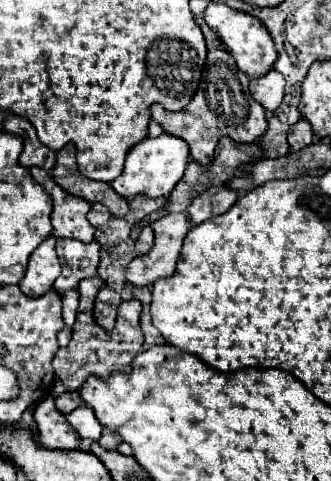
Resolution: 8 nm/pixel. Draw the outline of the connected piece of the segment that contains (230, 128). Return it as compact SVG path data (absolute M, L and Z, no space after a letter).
M196 17L194 21L200 25L208 45L208 57L200 89L196 91L196 95L184 111L170 113L162 105L152 105L152 119L158 121L168 135L184 139L190 147L190 157L194 161L198 161L200 165L208 165L212 161L214 147L220 137L230 137L236 143L254 143L266 133L268 121L266 109L260 103L256 103L248 91L246 73L240 73L236 69L232 55L226 51L216 33L206 25L206 21L202 17Z

